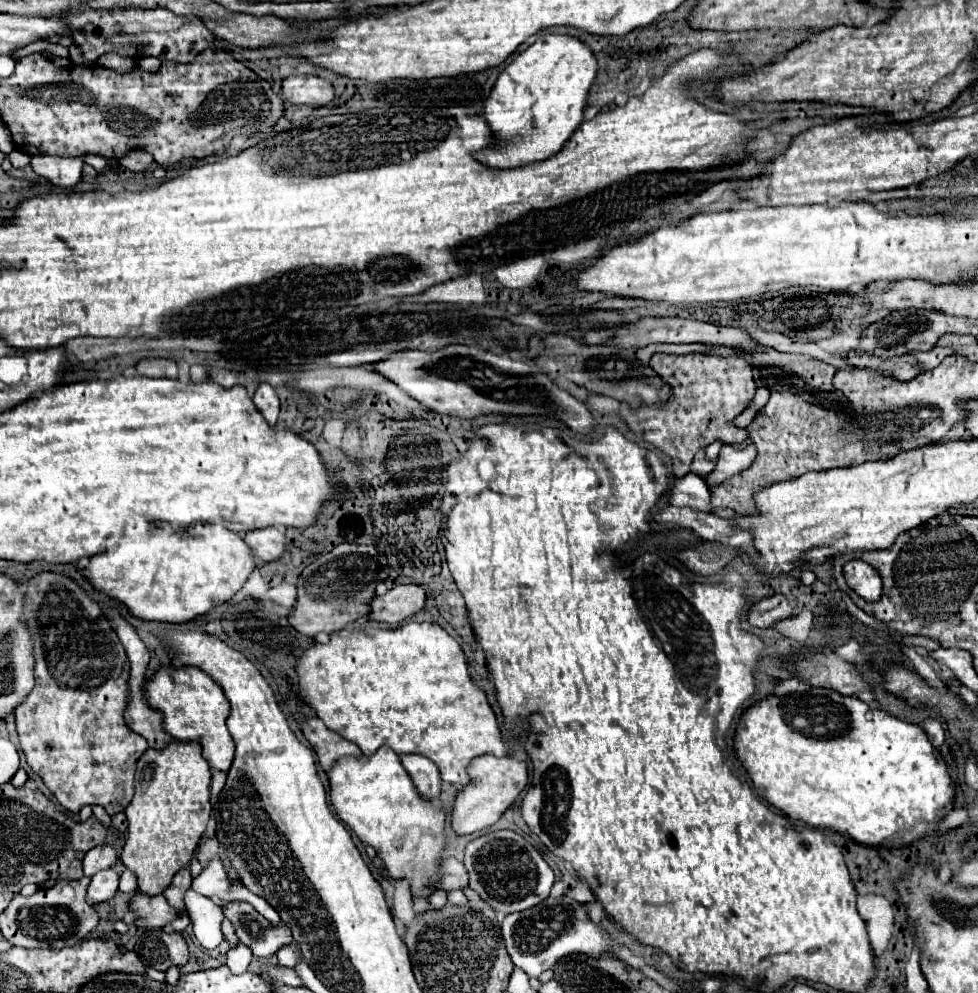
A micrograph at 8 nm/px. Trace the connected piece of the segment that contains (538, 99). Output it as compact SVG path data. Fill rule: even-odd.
M541 34L537 42L533 42L527 50L523 50L497 78L487 102L485 102L485 120L489 122L493 134L497 136L495 146L491 150L477 152L479 162L491 168L517 168L525 164L533 164L545 160L561 150L563 142L577 130L583 122L583 110L587 104L587 94L597 76L597 58L593 50L575 36L563 34Z

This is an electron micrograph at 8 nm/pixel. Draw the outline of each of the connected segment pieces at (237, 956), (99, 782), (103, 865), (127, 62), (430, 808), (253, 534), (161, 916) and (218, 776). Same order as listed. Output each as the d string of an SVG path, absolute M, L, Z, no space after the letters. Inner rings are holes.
M237 944L237 946L229 948L229 952L227 952L227 966L233 974L243 974L243 972L247 972L247 966L249 966L251 958L253 958L251 950Z
M41 572L27 582L23 622L33 638L35 688L15 708L15 724L27 764L43 778L63 808L79 812L81 806L101 804L109 816L123 812L133 798L133 776L139 754L147 750L143 736L127 728L123 720L129 696L129 660L97 602L69 576Z
M101 844L85 854L85 858L83 858L85 876L93 876L99 870L107 870L115 862L117 862L117 846L115 844Z
M109 52L109 54L105 54L103 58L99 58L97 60L101 66L105 66L105 68L111 68L111 70L115 70L115 72L129 72L129 70L133 70L135 68L135 60L133 58L125 58L125 56L119 56L119 54L113 54L113 52Z
M379 748L373 756L341 758L327 774L329 774L329 784L331 784L331 802L339 818L357 834L361 842L377 850L377 856L383 860L393 880L407 880L411 886L411 894L427 900L437 890L435 882L441 880L439 866L447 850L447 840L445 840L447 812L441 806L441 802L427 800L417 792L409 774L401 766L399 756L391 748Z
M261 528L261 530L251 530L243 534L243 540L251 546L253 554L265 562L275 562L283 556L287 548L285 534L279 528Z
M135 894L131 900L131 908L139 914L137 926L143 928L163 928L165 924L177 920L181 916L181 910L169 906L169 902L159 894L159 896L145 896L145 894Z
M218 770L212 772L212 779L210 785L210 794L212 797L217 797L223 786L225 785L227 774Z

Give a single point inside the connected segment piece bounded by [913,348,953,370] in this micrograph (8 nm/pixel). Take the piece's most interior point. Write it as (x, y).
(930, 359)

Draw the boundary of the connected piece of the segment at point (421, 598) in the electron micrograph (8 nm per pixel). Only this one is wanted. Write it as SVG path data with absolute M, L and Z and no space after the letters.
M397 584L387 594L371 600L371 618L377 622L397 624L425 608L427 594L419 584Z

